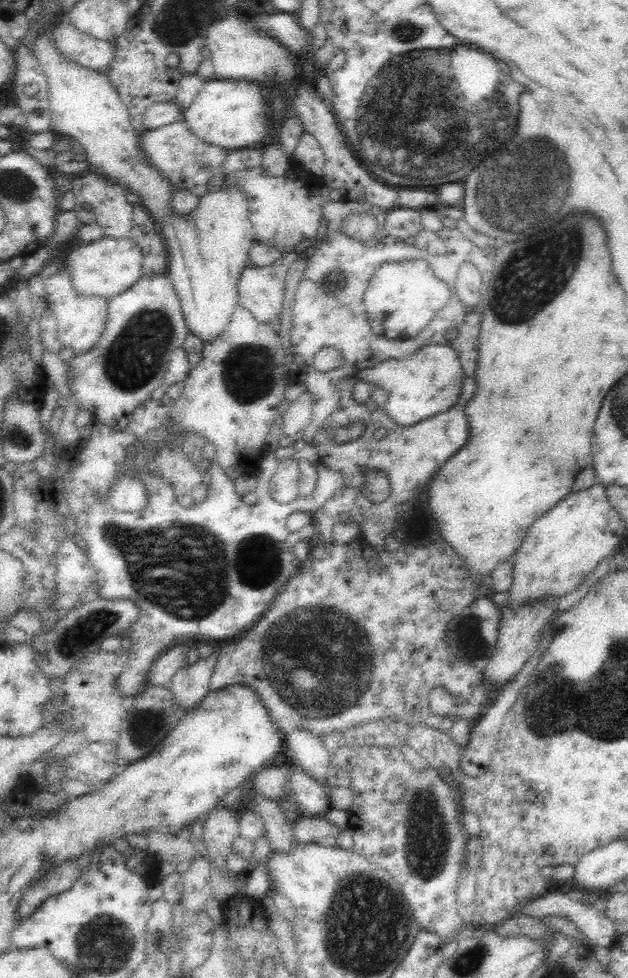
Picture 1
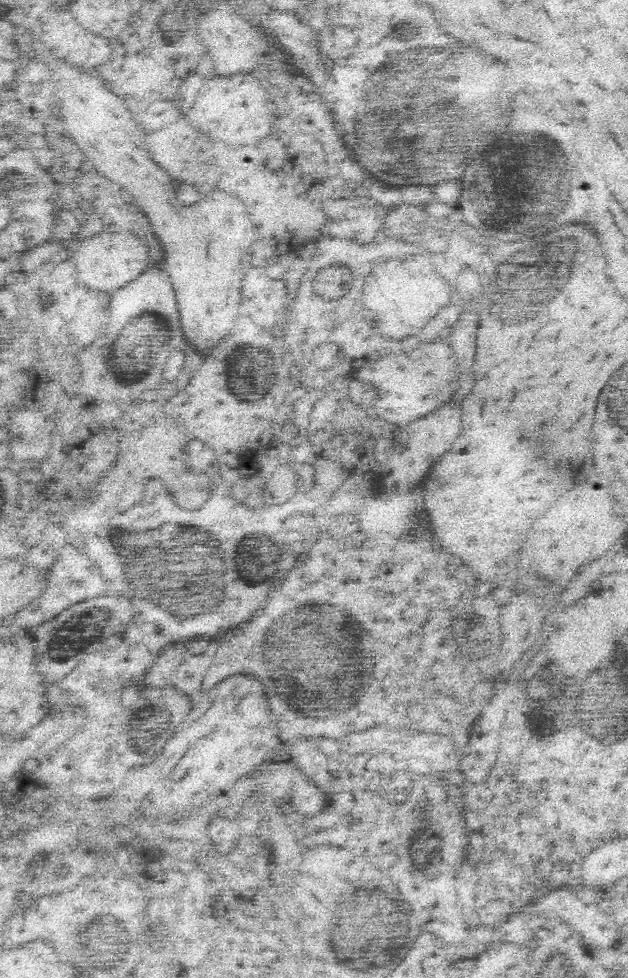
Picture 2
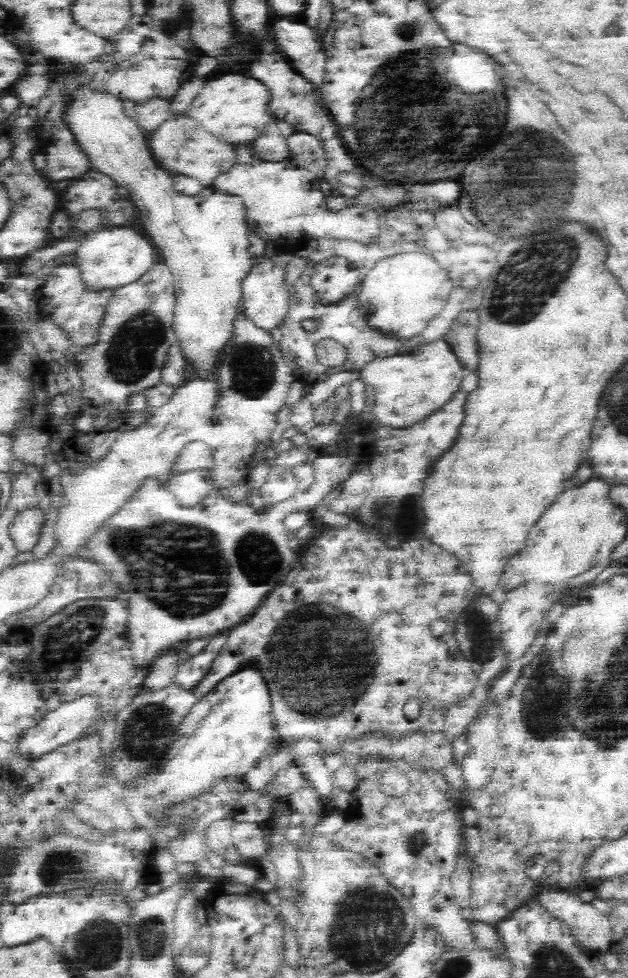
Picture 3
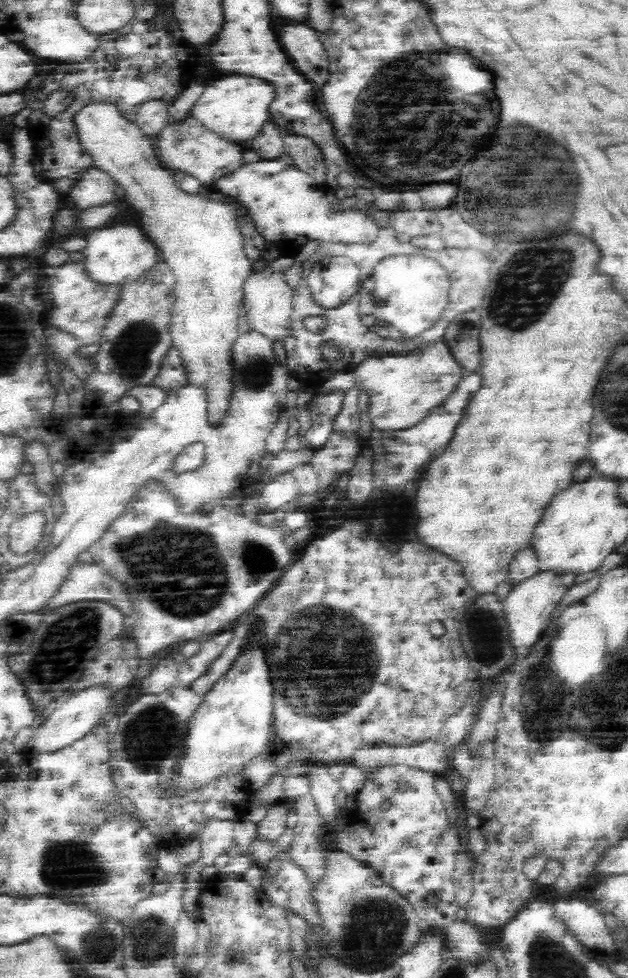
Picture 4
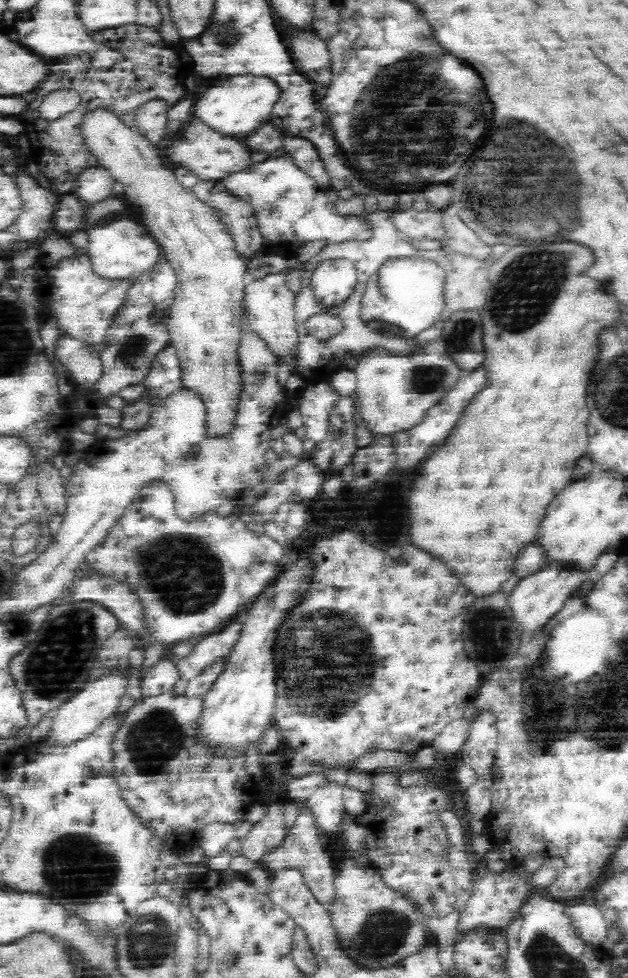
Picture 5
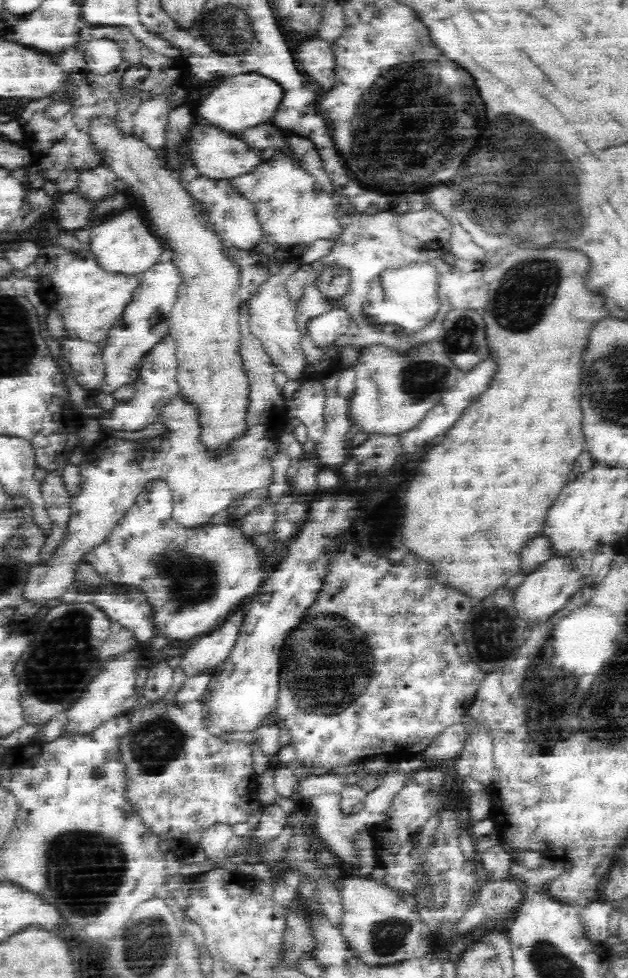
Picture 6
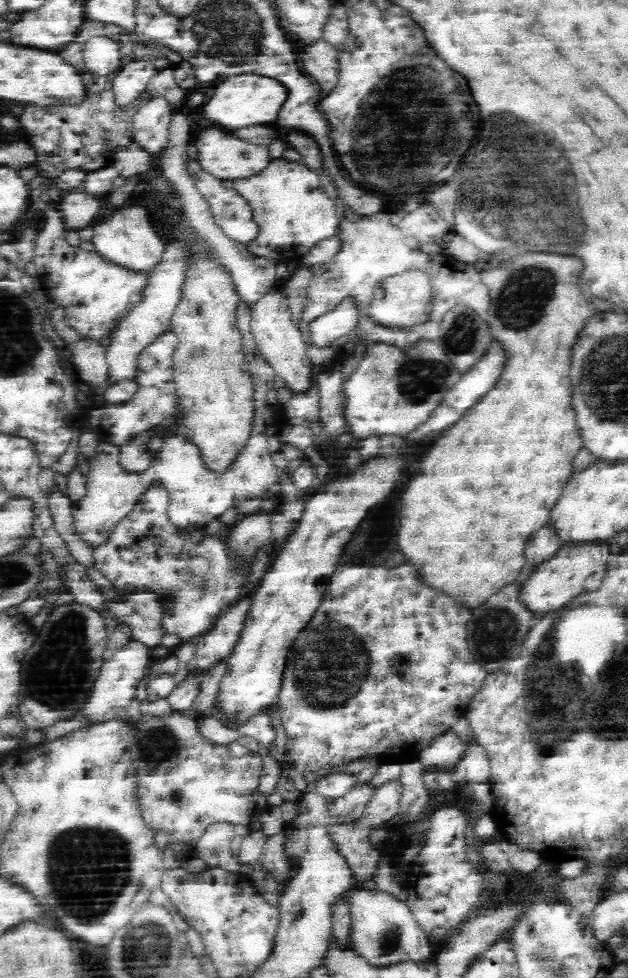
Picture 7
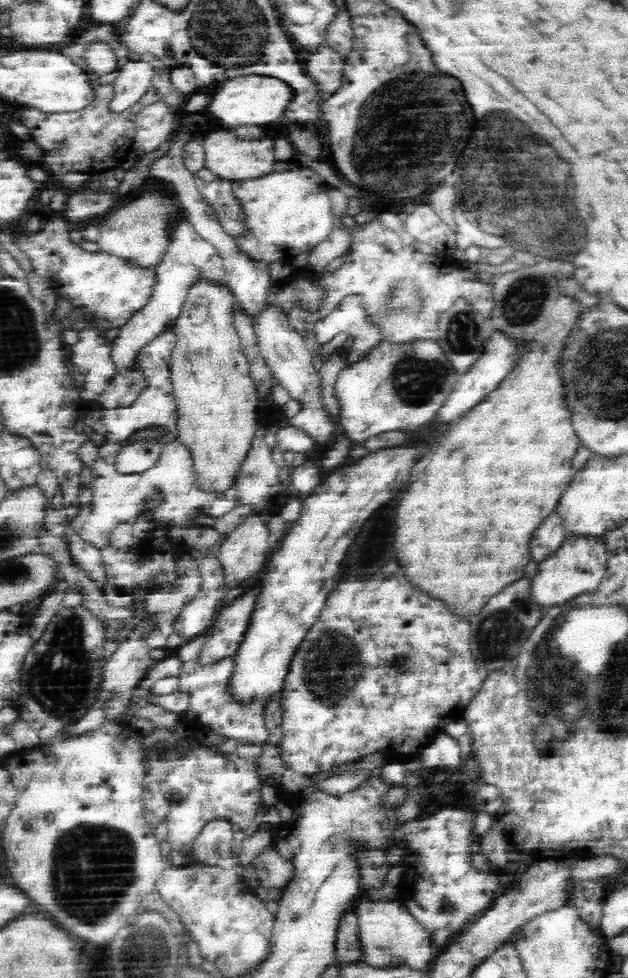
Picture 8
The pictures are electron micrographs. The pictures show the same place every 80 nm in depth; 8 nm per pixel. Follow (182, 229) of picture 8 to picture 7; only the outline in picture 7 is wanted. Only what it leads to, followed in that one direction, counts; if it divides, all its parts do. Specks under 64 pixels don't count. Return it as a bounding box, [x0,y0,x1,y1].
[105,242,187,388]

